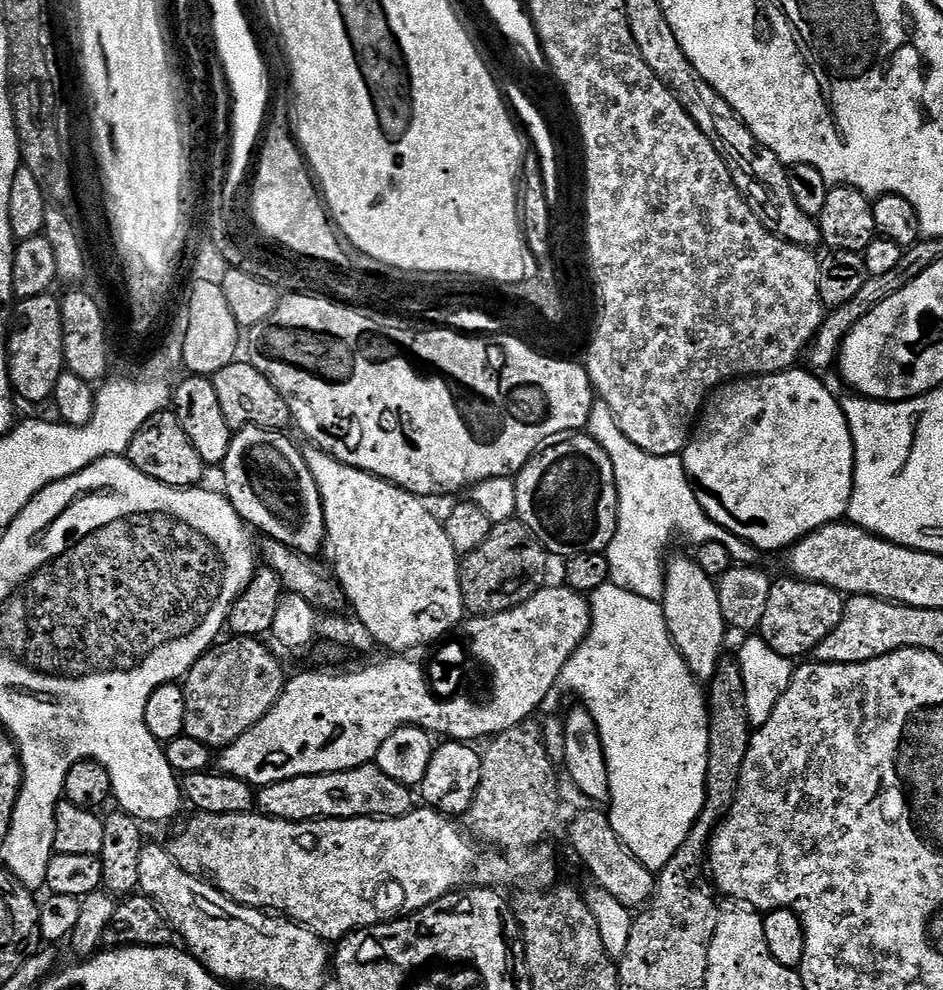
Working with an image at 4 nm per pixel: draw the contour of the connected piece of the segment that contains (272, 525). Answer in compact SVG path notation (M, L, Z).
M241 428L233 435L230 442L230 450L226 454L222 465L224 471L224 488L228 501L234 506L236 513L245 524L256 528L265 537L282 542L293 552L300 552L309 558L315 557L315 552L321 551L325 543L324 535L324 507L318 494L318 486L314 482L314 474L304 461L304 453L298 447L295 448L284 437L280 430L267 428Z

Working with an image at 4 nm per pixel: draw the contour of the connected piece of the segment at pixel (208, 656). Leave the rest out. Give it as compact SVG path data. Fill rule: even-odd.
M228 638L209 648L208 652L188 671L182 681L186 698L186 722L184 735L202 742L210 750L223 750L246 730L250 730L272 709L284 692L286 675L280 660L267 648L260 638Z

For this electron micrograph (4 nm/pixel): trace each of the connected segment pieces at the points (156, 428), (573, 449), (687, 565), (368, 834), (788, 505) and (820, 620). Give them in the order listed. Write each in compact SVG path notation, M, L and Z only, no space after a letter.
M172 410L154 414L140 427L130 442L126 459L135 468L142 470L142 474L171 488L197 487L206 472L202 458L198 458L198 450L194 450L190 438L186 438L186 430L182 430L182 422L178 422L175 411Z
M572 434L549 443L528 465L516 473L516 516L544 543L549 553L561 552L567 558L574 552L604 552L616 528L619 494L616 492L614 466L606 450L592 436Z
M691 555L676 556L666 564L665 592L662 601L668 632L676 648L688 663L692 675L701 682L711 681L716 673L724 652L724 632L726 625L722 618L722 606L718 602L716 584L713 577L704 573Z
M427 806L417 807L406 813L405 816L393 816L391 818L377 818L375 816L355 816L353 820L334 820L331 818L317 818L314 820L279 820L273 816L257 814L255 811L239 812L238 814L196 814L196 817L188 824L188 832L184 832L173 844L170 844L172 857L182 870L186 870L191 876L198 876L207 880L212 887L223 892L225 896L233 899L238 904L245 904L248 908L271 910L276 914L283 914L287 919L296 921L319 936L325 942L339 942L355 928L368 928L377 923L376 904L372 901L372 895L376 892L379 884L389 880L397 884L404 891L404 904L409 913L417 912L419 908L425 908L430 902L445 899L472 872L476 864L476 848L460 833L459 823L453 822L443 812Z
M801 368L721 384L708 397L682 453L705 514L764 554L787 550L819 528L843 521L856 482L854 444L840 400L817 373Z
M777 579L770 590L770 602L766 602L766 614L758 636L765 640L778 654L798 658L815 653L816 647L823 642L826 634L838 626L844 617L845 597L825 584L812 584L808 580Z

